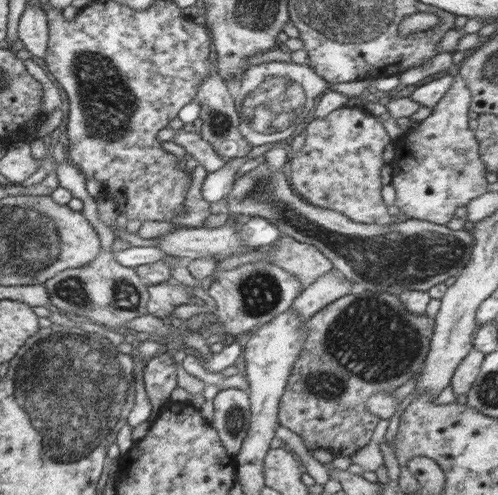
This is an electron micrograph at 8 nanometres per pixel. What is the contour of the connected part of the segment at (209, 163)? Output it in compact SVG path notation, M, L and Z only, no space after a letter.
M184 129L177 130L172 141L184 148L208 173L219 170L228 161L218 157L218 154L210 142L202 138L200 133L186 132Z

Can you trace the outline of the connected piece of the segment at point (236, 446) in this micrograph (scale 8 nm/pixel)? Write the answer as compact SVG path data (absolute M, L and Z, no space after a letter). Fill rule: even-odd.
M238 388L220 390L213 400L212 425L219 439L231 456L240 452L242 440L251 425L251 404L248 391Z

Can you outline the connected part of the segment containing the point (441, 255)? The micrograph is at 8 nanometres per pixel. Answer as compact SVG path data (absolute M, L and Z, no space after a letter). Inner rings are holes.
M267 162L237 180L226 200L229 216L248 214L270 220L281 235L314 246L331 260L334 270L372 292L393 295L400 295L404 290L426 292L450 276L458 276L470 261L474 244L468 232L450 230L446 225L426 220L366 224L334 209L313 205L294 190L284 170L273 170Z

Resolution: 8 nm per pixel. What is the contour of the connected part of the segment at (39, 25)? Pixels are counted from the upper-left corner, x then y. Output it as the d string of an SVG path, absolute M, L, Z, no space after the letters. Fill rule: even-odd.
M28 3L19 19L18 43L26 47L34 56L46 56L49 39L49 23L44 9L40 5Z

